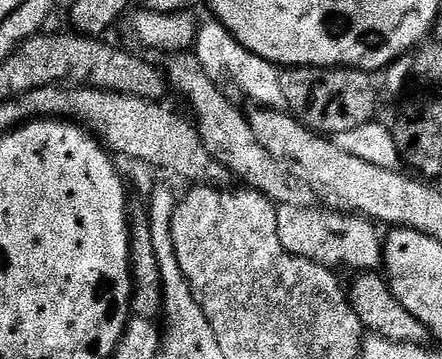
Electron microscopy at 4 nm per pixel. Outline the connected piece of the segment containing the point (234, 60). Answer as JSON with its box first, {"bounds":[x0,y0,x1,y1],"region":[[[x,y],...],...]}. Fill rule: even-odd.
{"bounds":[194,19,284,110],"region":[[[208,19],[208,22],[205,20],[199,26],[194,52],[212,81],[223,83],[225,86],[233,85],[242,96],[249,97],[253,101],[251,103],[253,106],[279,110],[284,105],[280,82],[281,70],[266,59],[254,55],[246,47],[242,47],[242,43],[238,43],[238,39],[234,39],[231,31],[219,21]]]}

